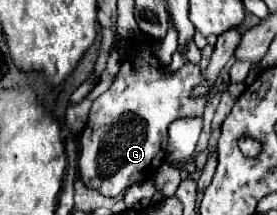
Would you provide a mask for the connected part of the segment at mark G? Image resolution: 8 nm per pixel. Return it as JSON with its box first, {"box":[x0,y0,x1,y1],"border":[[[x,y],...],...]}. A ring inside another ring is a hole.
{"box":[79,55,205,197],"border":[[[135,55],[133,59],[125,59],[121,63],[119,75],[111,83],[111,87],[101,93],[91,107],[89,121],[81,133],[81,153],[79,153],[79,177],[85,187],[97,189],[105,197],[119,197],[125,187],[147,181],[153,171],[157,171],[165,159],[167,147],[167,129],[175,119],[195,117],[203,113],[205,97],[191,99],[191,89],[201,81],[199,65],[185,63],[177,73],[165,75],[163,65],[155,55]]]}

